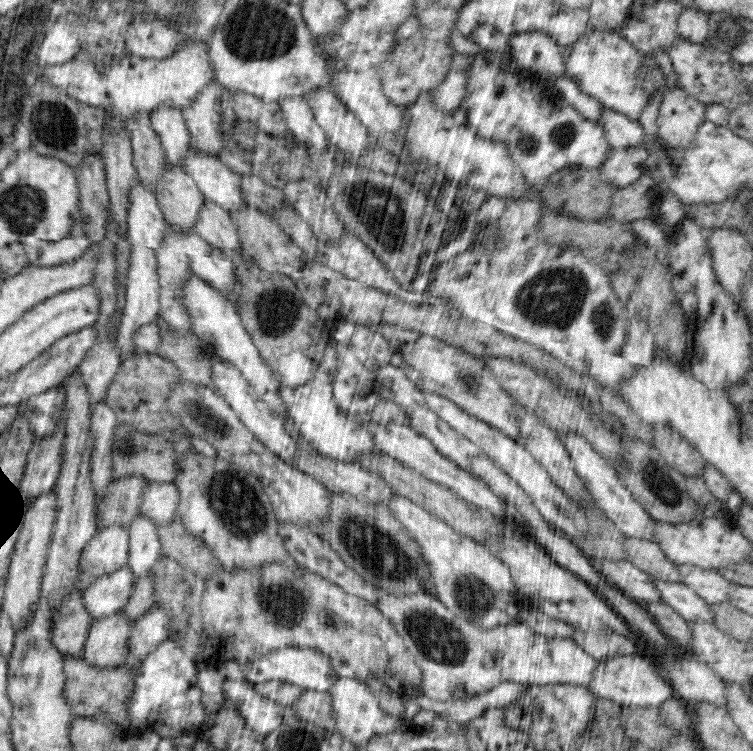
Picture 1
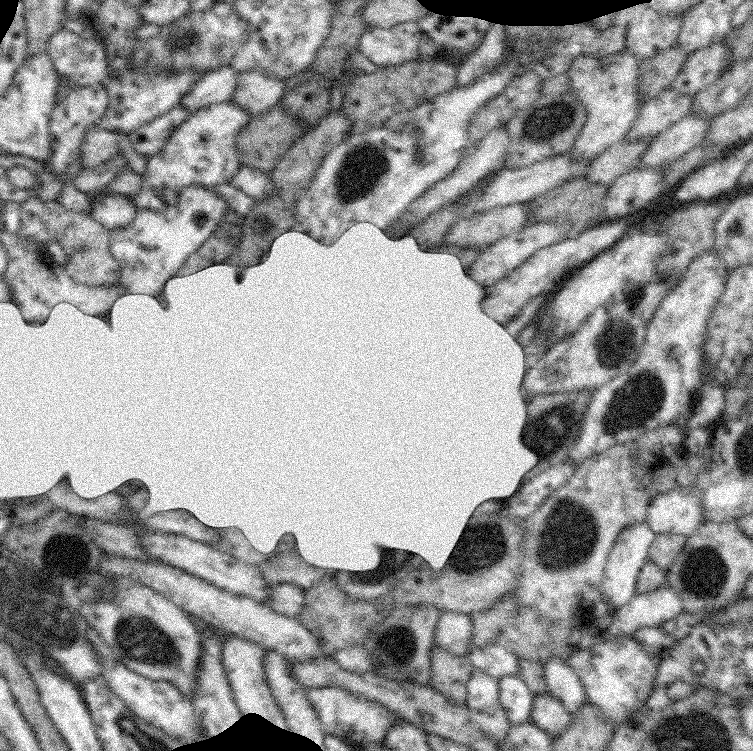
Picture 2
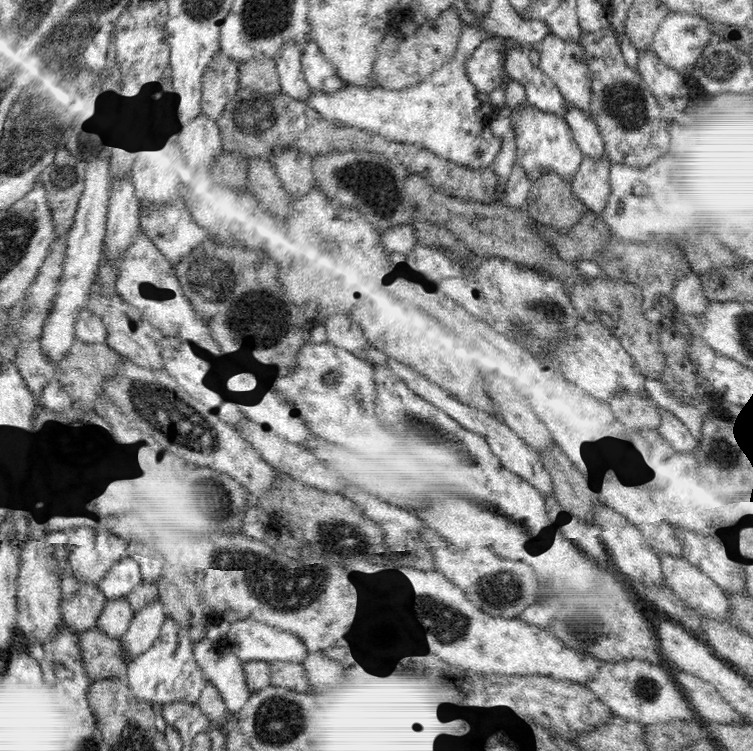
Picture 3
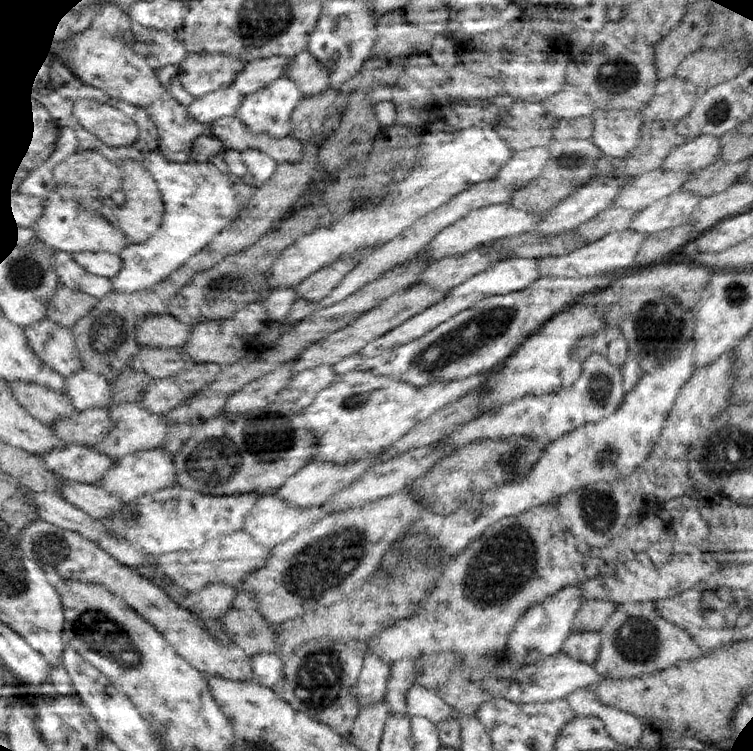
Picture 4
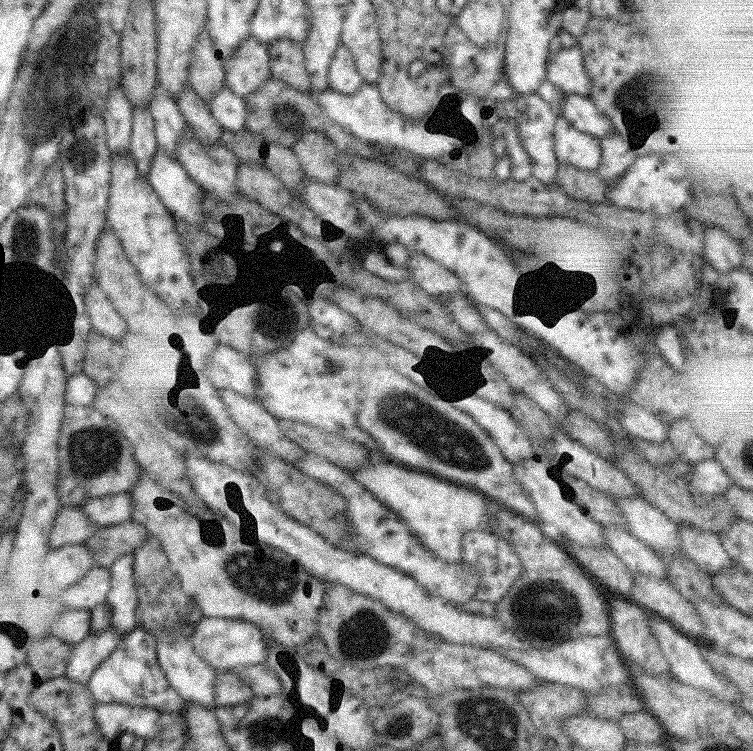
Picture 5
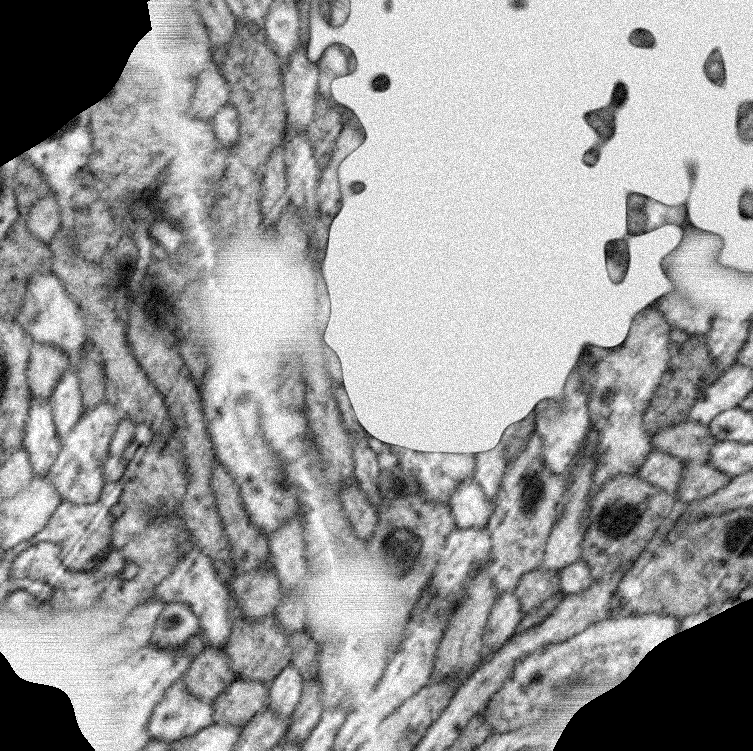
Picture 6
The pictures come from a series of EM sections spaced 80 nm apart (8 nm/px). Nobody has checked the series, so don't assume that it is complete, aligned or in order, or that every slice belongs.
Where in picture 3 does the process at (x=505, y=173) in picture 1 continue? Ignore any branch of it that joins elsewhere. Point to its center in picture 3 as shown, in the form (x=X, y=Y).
(x=445, y=114)

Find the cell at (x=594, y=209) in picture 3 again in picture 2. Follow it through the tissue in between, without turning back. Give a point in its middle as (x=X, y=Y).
(x=256, y=91)

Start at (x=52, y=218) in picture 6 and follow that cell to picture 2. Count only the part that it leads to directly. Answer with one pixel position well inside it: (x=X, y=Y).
(x=387, y=11)

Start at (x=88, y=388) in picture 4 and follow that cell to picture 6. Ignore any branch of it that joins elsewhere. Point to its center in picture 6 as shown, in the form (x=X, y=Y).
(x=284, y=694)

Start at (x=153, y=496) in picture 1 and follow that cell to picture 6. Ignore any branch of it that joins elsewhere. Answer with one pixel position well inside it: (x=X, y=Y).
(x=659, y=468)

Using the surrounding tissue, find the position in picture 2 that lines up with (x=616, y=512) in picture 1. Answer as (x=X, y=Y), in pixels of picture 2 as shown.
(x=570, y=171)

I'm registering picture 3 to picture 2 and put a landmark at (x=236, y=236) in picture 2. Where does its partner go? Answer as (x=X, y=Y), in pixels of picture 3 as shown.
(x=460, y=196)

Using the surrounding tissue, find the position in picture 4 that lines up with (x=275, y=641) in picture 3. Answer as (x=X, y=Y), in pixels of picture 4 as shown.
(x=560, y=607)

